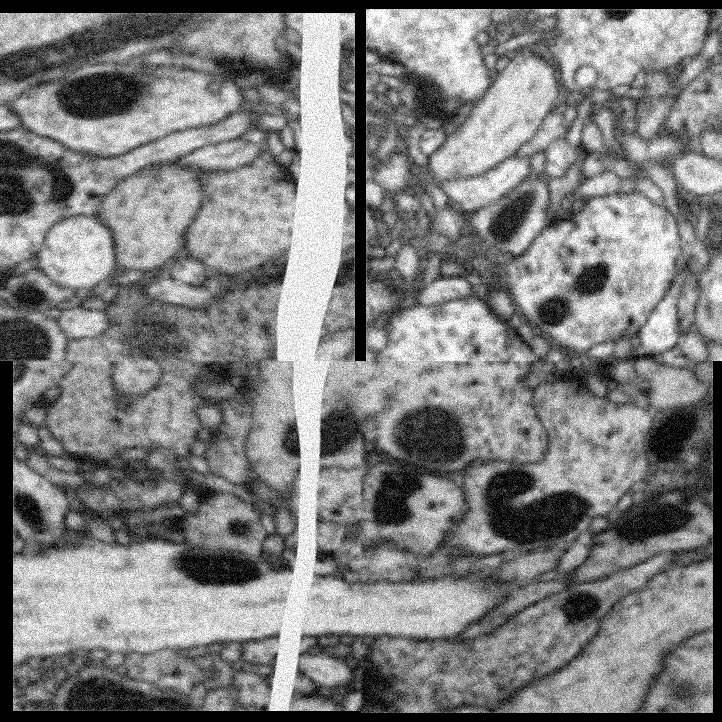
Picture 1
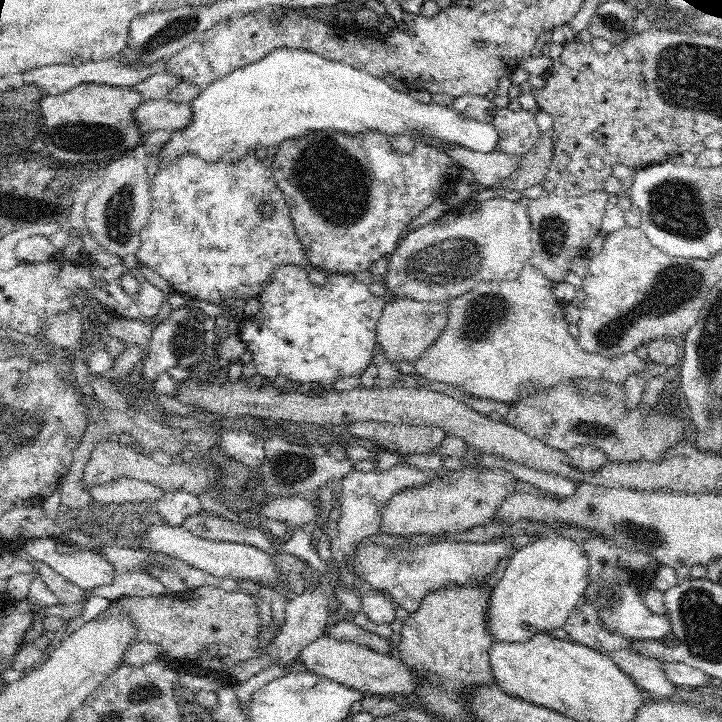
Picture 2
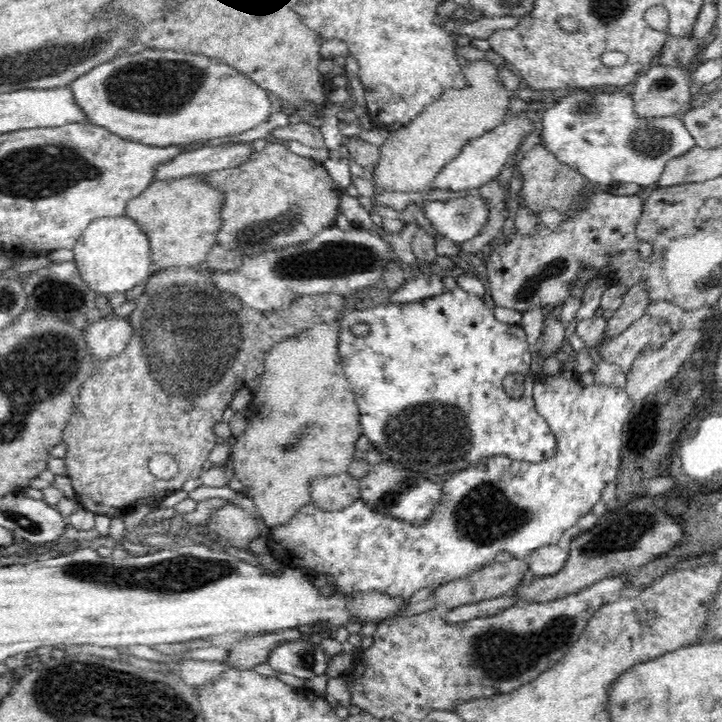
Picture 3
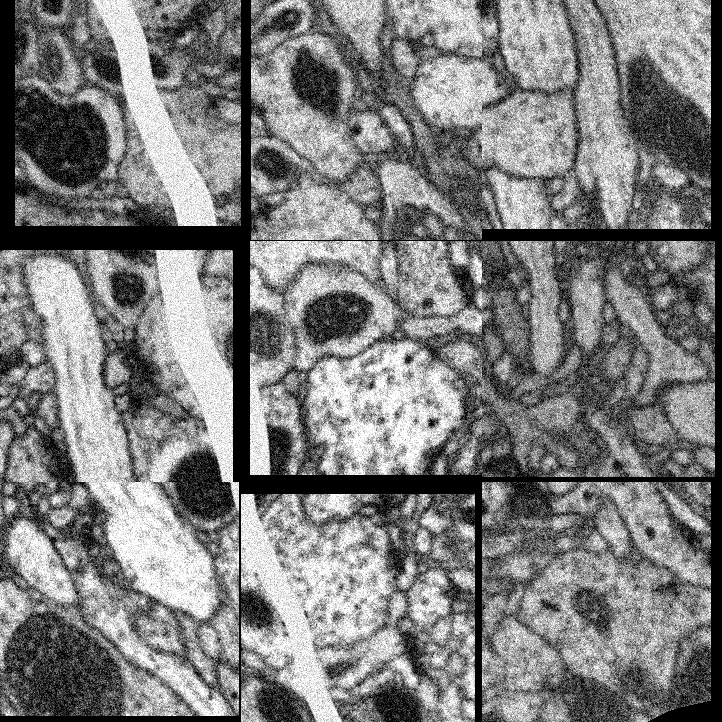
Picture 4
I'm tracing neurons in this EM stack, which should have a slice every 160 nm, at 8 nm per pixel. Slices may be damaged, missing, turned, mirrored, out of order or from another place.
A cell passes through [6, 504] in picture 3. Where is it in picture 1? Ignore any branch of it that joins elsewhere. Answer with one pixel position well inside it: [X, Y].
[34, 507]

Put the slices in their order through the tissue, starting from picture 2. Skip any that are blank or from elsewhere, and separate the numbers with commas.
2, 4, 1, 3

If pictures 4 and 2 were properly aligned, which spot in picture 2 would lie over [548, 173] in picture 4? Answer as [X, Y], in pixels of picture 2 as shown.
[413, 608]

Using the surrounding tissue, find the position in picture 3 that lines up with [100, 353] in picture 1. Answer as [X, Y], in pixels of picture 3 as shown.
[142, 362]

